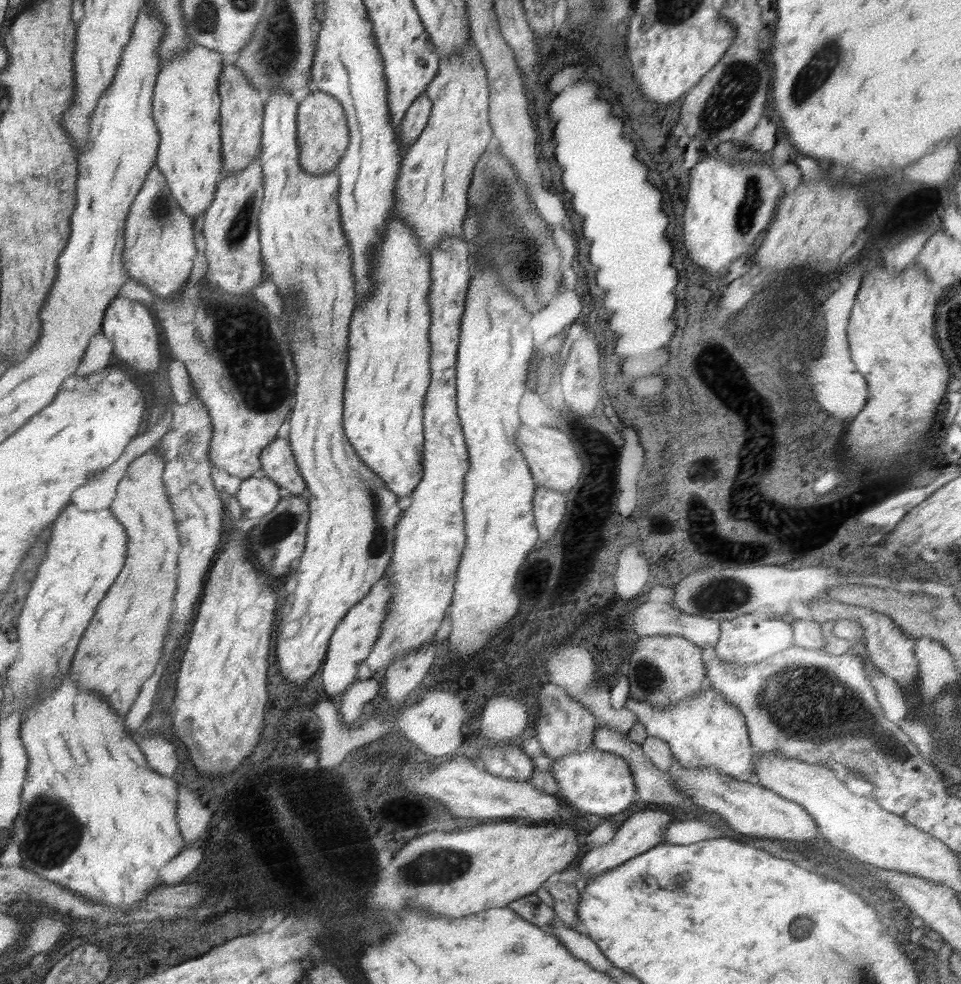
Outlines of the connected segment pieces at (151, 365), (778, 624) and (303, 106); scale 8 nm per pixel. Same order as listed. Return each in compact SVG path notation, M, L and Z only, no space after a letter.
M119 296L114 298L105 312L102 332L113 344L114 358L118 358L132 371L152 374L160 366L159 333L150 312L142 302Z
M746 614L734 620L721 621L719 626L720 636L713 649L722 661L752 664L792 646L792 626L786 624L784 620L764 620L763 616Z
M313 89L297 105L298 163L312 175L337 170L338 163L350 143L346 114L339 100L324 91Z

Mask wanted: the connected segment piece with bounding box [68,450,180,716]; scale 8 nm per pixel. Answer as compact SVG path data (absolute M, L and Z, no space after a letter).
M149 450L128 465L124 478L117 486L116 497L109 508L114 518L126 528L128 546L124 568L106 592L106 596L102 598L102 602L96 606L96 614L92 616L90 626L86 628L84 638L73 655L72 666L68 670L74 672L74 676L78 676L79 690L96 692L98 697L106 698L113 706L114 712L118 712L118 716L124 716L130 710L130 706L139 696L142 685L154 671L159 670L172 619L170 614L174 614L172 598L176 592L176 558L180 550L180 540L176 534L174 512L164 496L162 470L162 460L156 454L150 454Z

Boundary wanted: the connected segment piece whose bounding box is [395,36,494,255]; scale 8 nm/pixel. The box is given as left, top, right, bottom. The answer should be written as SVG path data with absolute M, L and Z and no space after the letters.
M468 37L462 51L439 60L438 71L423 92L432 100L428 123L401 160L395 188L398 218L410 224L418 246L428 255L442 238L462 238L472 173L487 144L494 141L489 119L490 85L473 38Z

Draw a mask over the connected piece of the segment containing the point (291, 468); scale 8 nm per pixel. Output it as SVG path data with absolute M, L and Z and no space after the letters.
M274 438L273 442L264 448L259 459L265 478L272 480L283 494L300 496L306 490L289 446L289 438Z

